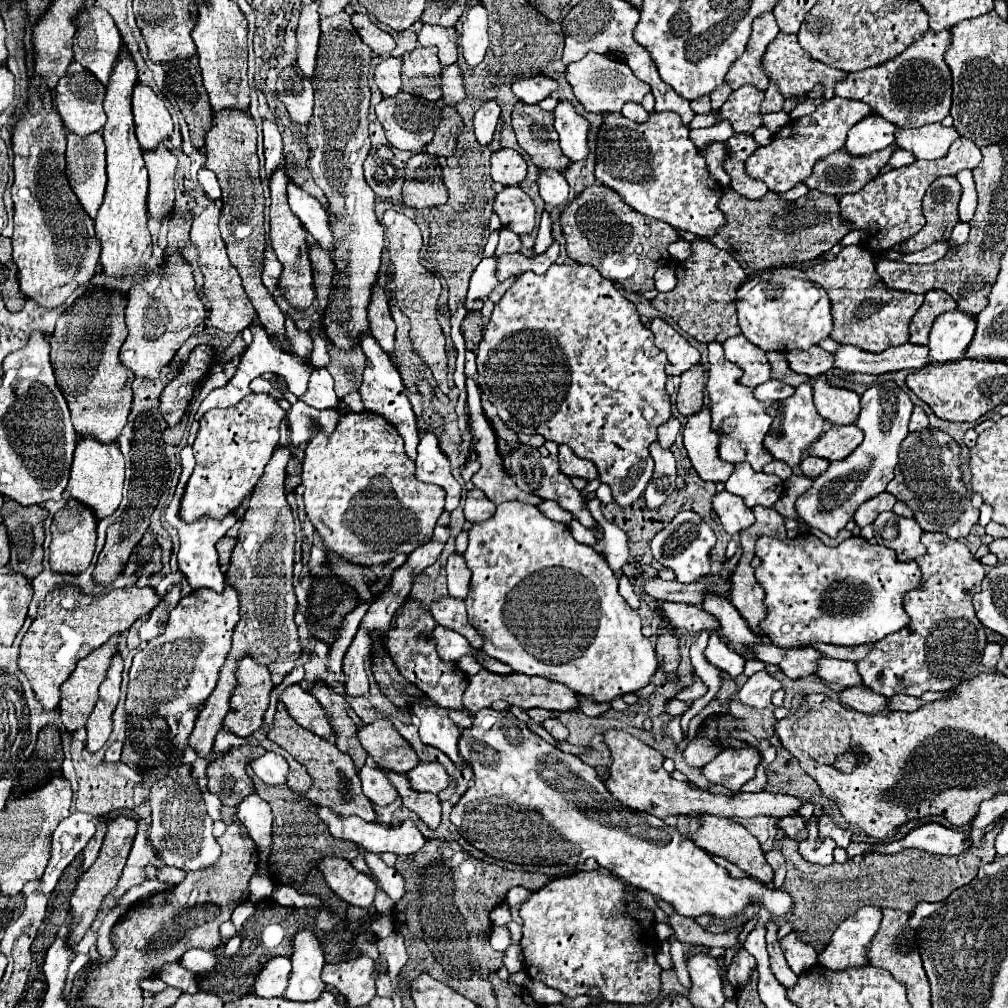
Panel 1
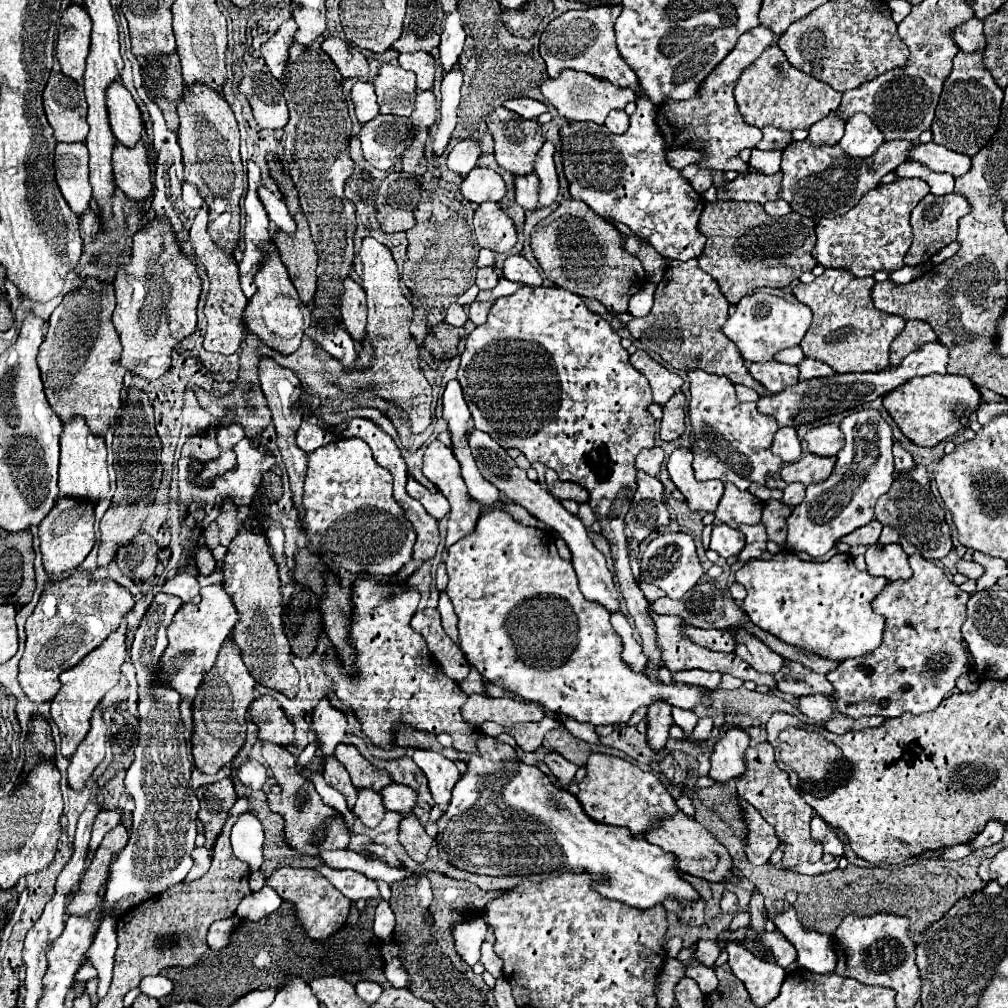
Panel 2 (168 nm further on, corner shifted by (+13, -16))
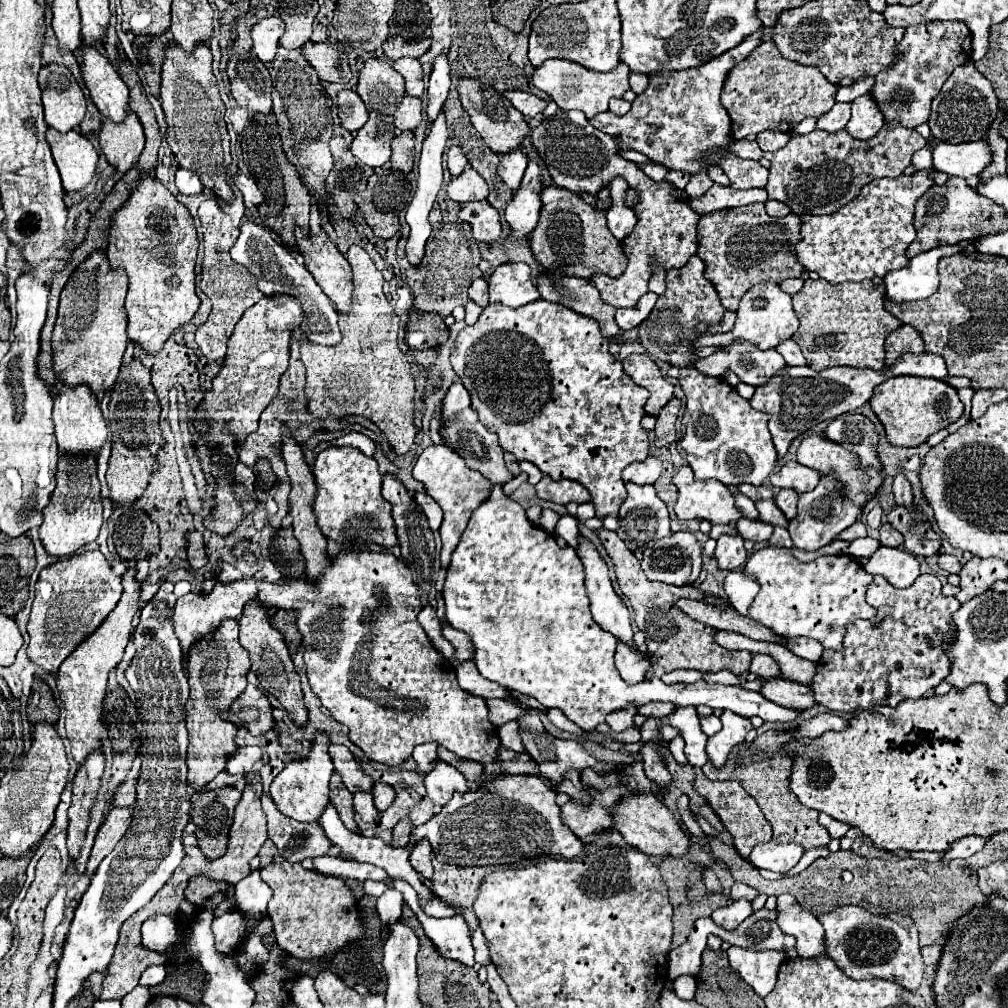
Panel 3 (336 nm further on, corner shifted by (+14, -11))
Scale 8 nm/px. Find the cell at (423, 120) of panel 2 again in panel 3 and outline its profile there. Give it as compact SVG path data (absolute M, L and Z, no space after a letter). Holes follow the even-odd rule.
M404 95L394 113L394 127L400 131L414 131L422 121L422 105L420 99Z

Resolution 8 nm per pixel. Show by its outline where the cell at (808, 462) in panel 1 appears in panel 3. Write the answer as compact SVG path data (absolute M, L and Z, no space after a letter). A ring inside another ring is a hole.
M782 489L774 501L776 501L776 505L780 507L780 511L784 513L784 517L786 517L788 521L792 521L792 519L796 517L796 503L798 503L796 491L792 491L792 489Z

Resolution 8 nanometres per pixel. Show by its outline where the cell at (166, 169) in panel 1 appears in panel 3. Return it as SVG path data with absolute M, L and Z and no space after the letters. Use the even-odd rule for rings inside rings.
M130 111L122 123L104 119L100 129L100 149L114 169L130 171L144 149L144 133L138 115Z

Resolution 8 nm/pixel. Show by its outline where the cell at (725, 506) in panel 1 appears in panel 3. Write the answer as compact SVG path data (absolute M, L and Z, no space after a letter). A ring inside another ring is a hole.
M722 535L718 539L718 545L716 545L714 553L716 553L718 567L726 569L726 571L734 571L736 567L744 565L746 559L748 559L748 553L744 549L744 539L740 535L736 535L736 537Z

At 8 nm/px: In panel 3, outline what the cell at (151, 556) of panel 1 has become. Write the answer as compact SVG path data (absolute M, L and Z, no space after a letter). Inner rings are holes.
M124 511L114 525L114 545L124 561L142 561L146 555L158 553L158 525L146 511Z

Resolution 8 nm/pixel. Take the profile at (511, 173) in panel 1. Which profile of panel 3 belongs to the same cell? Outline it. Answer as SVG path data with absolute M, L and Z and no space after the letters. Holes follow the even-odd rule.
M468 165L458 177L450 181L446 187L446 193L456 203L468 203L468 201L482 201L488 197L488 185L486 181Z

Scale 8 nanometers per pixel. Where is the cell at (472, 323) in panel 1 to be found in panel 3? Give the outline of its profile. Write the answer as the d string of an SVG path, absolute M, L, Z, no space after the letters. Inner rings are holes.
M410 309L408 315L410 315L406 325L408 347L428 349L428 347L438 347L448 339L448 327L444 323L444 317L440 317L438 313Z

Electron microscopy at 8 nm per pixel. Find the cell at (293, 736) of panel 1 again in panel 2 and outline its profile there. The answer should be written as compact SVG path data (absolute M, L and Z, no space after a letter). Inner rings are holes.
M261 742L261 754L265 764L273 770L273 778L281 786L281 794L269 794L267 802L269 808L285 818L285 838L289 846L299 850L301 854L311 854L317 856L325 850L341 850L349 846L351 832L345 826L345 820L341 812L337 812L333 806L327 806L321 796L317 794L313 782L305 774L305 770L297 770L297 758L283 746ZM307 788L305 800L301 800L301 792Z

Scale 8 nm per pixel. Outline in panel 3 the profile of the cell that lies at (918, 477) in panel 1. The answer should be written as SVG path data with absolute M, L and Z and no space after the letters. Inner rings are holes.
M896 505L888 515L888 523L904 535L904 547L908 553L916 557L928 557L938 553L940 535L930 529L930 525L922 519L922 513L916 507L906 509Z

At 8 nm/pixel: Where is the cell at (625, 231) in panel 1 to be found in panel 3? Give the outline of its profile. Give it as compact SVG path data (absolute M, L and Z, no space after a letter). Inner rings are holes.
M556 185L542 187L540 201L540 221L532 231L530 249L542 267L554 267L570 277L582 279L590 279L594 273L606 273L610 277L618 277L620 273L624 273L628 261L622 253L620 241L610 235L606 215L602 211L586 203L580 195Z

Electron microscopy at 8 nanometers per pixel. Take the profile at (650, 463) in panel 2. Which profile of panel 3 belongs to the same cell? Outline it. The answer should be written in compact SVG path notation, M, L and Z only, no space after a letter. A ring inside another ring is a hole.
M648 457L646 461L632 463L622 471L624 481L636 483L636 485L652 485L662 473L662 461L656 457Z

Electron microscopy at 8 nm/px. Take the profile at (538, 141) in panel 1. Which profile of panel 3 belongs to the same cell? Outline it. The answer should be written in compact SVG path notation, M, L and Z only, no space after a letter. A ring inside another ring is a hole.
M464 77L458 83L458 95L460 95L460 103L462 109L470 115L472 125L476 127L476 131L480 133L480 137L484 139L484 143L494 151L494 153L508 153L514 151L516 147L520 147L520 143L524 141L524 137L528 135L528 123L524 121L522 113L518 109L512 107L512 103L494 89L482 87L476 79L472 77Z

